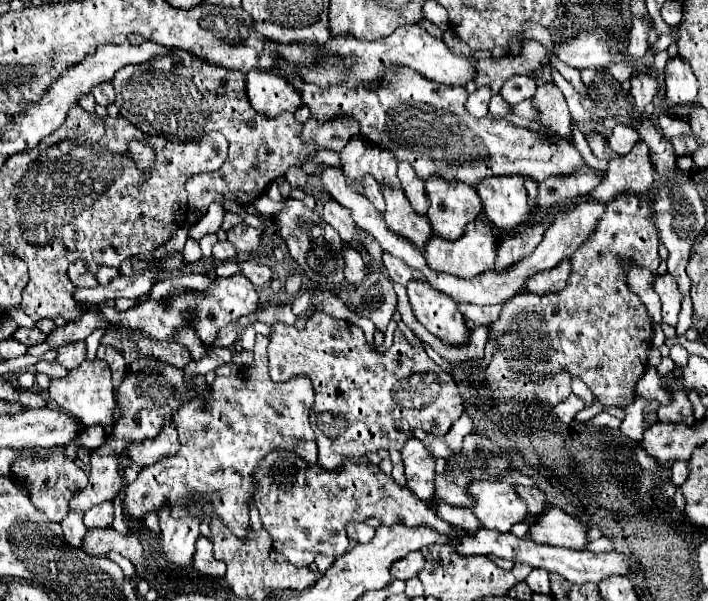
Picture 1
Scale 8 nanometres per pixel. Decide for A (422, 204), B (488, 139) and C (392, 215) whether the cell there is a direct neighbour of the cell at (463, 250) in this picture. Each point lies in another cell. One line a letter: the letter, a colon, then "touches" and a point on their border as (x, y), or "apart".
A: apart
B: apart
C: touches (426, 243)

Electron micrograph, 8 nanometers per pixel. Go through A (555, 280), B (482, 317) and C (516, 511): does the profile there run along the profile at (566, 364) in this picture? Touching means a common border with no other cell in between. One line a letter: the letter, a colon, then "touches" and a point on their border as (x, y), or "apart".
A: touches (556, 291)
B: touches (497, 318)
C: apart

